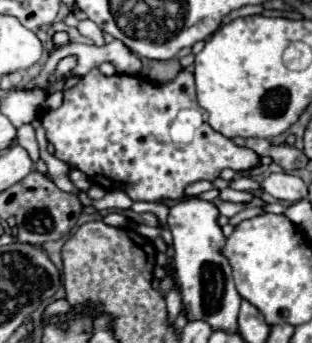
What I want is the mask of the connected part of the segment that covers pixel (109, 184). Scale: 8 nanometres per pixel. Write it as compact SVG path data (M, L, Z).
M93 68L93 72L85 74L75 88L65 92L61 108L43 114L43 128L47 130L47 140L55 146L55 158L71 166L77 166L93 182L101 184L107 190L117 188L127 192L133 200L147 200L147 202L157 202L161 198L177 200L183 196L187 184L193 184L197 180L215 180L219 178L219 172L223 168L247 170L259 162L259 156L253 150L235 146L229 138L215 132L207 122L199 126L197 136L189 144L173 142L169 128L181 108L197 108L195 80L193 74L187 70L183 70L175 80L151 84L139 76L129 74L103 76L97 68Z

